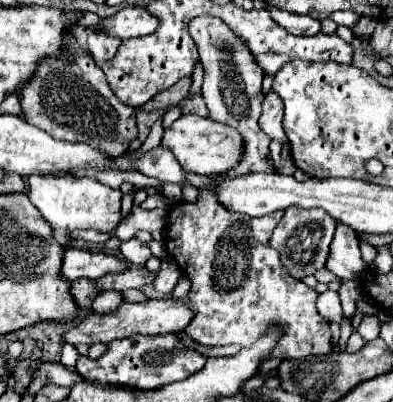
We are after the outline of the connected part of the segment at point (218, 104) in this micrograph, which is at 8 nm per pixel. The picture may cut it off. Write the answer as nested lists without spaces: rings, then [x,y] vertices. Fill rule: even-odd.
[[[217,16],[193,18],[193,22],[189,22],[189,34],[193,36],[195,46],[199,48],[201,64],[205,68],[201,94],[209,108],[209,116],[221,124],[237,128],[245,138],[245,154],[239,166],[229,170],[227,176],[249,174],[249,172],[273,172],[275,168],[269,154],[271,140],[257,124],[261,114],[261,102],[263,102],[263,92],[261,92],[263,70],[259,68],[253,54],[249,54],[249,46],[245,46],[245,40],[237,38],[237,34],[233,34],[233,30],[229,30],[229,26],[225,26],[225,22],[221,22],[221,18]]]

